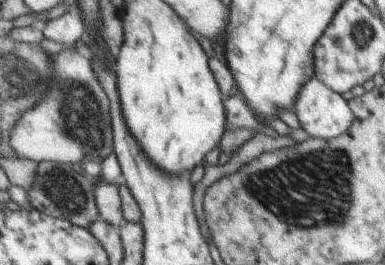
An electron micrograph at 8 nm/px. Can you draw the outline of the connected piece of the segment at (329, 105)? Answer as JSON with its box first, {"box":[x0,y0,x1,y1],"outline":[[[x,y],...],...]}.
{"box":[292,77,353,140],"outline":[[[310,77],[297,92],[292,112],[310,137],[329,140],[350,128],[353,114],[347,105],[339,94]]]}

